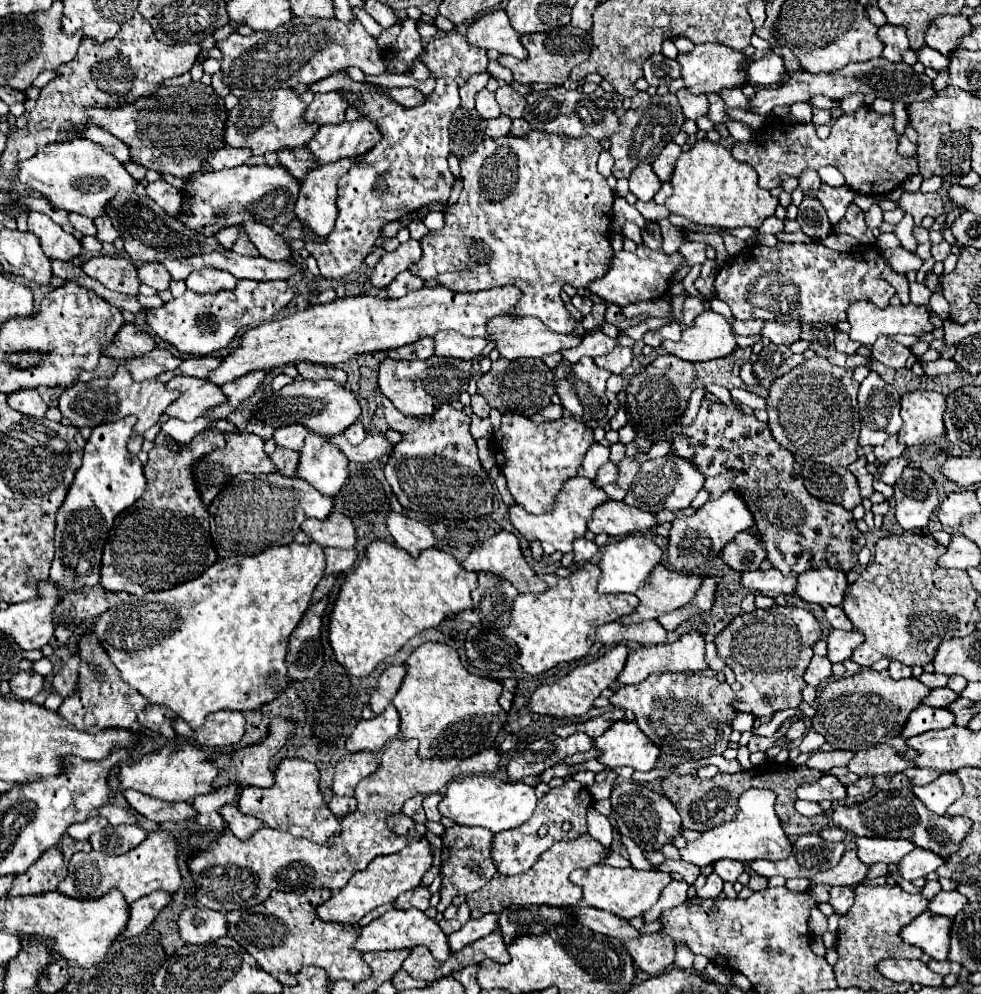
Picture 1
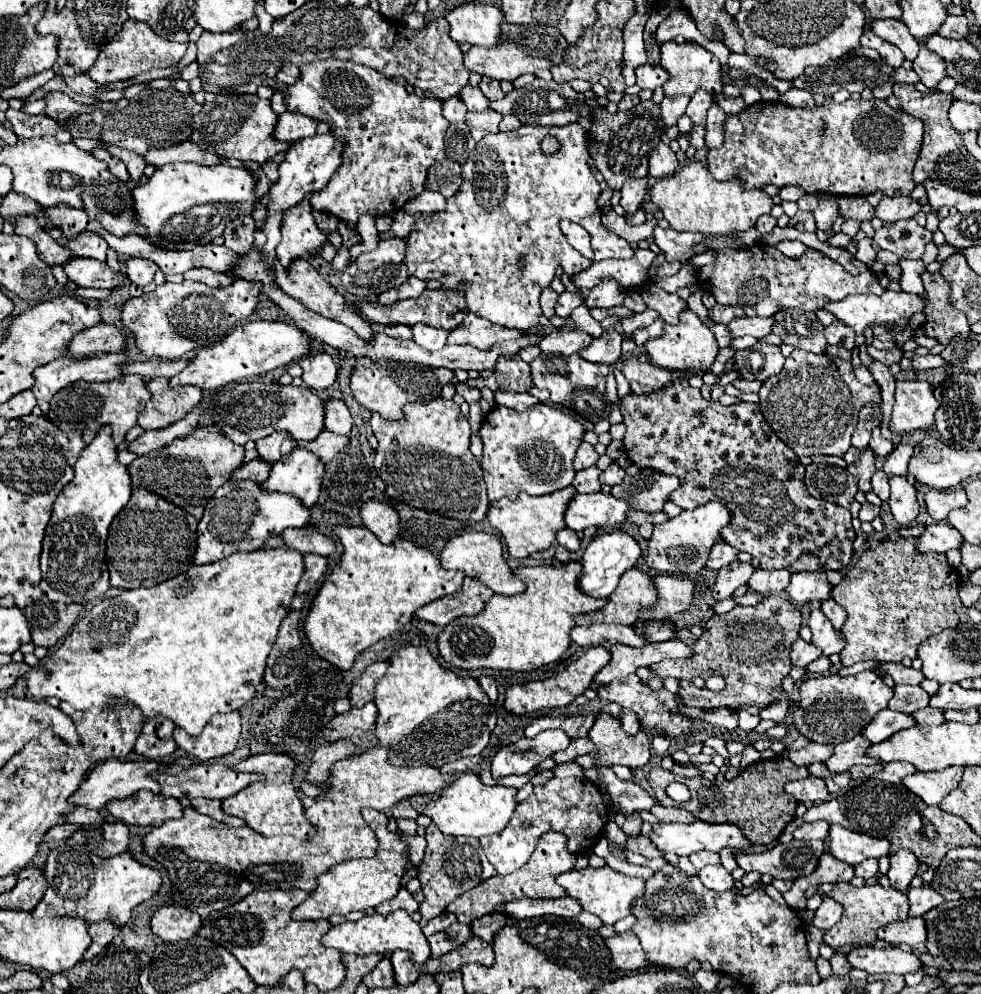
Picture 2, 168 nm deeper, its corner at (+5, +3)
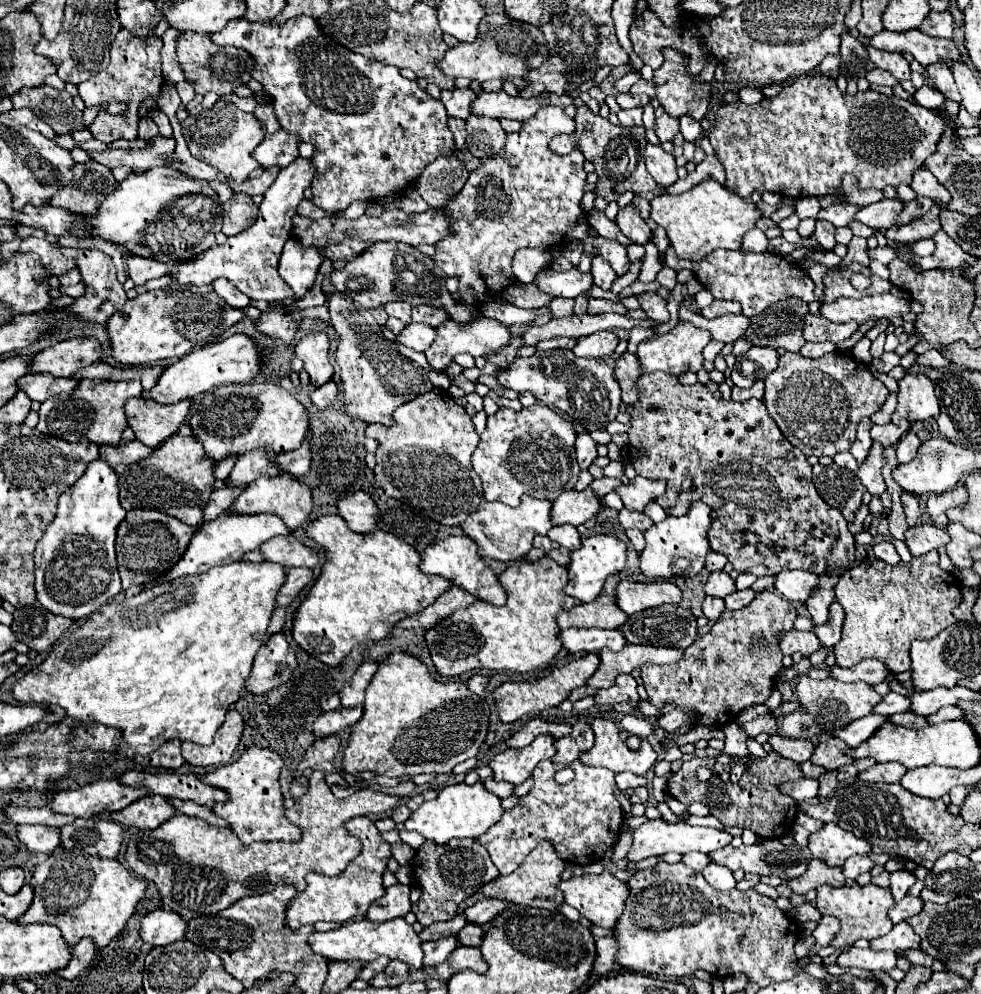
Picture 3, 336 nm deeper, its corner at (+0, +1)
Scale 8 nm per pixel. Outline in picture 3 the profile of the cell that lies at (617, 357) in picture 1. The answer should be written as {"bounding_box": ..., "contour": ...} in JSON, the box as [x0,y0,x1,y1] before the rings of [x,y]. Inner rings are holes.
{"bounding_box":[572,332,620,360],"contour":[[[596,332],[596,334],[590,334],[586,338],[580,338],[578,348],[574,348],[572,352],[578,358],[606,360],[606,358],[610,358],[614,354],[618,342],[620,342],[620,338],[614,332]]]}

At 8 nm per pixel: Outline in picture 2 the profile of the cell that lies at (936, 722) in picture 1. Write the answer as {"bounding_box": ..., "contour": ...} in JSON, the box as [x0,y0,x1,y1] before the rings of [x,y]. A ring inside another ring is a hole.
{"bounding_box":[861,710,915,744],"contour":[[[881,710],[881,714],[877,714],[877,718],[873,718],[873,722],[869,722],[869,726],[865,726],[865,730],[861,732],[871,744],[877,744],[881,740],[887,740],[891,734],[903,730],[903,728],[911,728],[915,726],[915,720],[909,714],[901,714],[901,712],[893,712],[893,710]]]}

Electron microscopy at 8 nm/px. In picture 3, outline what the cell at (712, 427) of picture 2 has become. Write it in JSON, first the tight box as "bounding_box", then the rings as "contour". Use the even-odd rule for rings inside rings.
{"bounding_box":[628,372,856,576],"contour":[[[664,372],[642,374],[638,386],[640,398],[632,410],[628,452],[632,450],[630,458],[638,476],[666,480],[666,494],[656,502],[668,516],[684,516],[690,504],[700,498],[714,508],[714,524],[710,530],[712,550],[728,556],[734,570],[752,572],[756,576],[776,576],[782,570],[794,568],[822,576],[838,568],[854,566],[856,542],[848,530],[846,518],[838,508],[832,508],[820,498],[812,484],[812,466],[806,456],[778,432],[762,400],[718,400],[704,384],[684,386],[676,376]]]}

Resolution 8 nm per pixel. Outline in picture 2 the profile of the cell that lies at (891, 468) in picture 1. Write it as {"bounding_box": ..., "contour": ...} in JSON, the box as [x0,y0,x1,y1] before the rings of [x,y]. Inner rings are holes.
{"bounding_box":[883,446,913,476],"contour":[[[895,446],[895,450],[887,456],[883,470],[887,476],[905,476],[907,474],[907,464],[913,456],[913,446]]]}

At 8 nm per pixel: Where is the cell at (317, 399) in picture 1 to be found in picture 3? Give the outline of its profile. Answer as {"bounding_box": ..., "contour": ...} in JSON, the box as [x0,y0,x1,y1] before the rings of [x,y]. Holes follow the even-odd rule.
{"bounding_box":[190,382,310,462],"contour":[[[270,382],[230,384],[194,398],[190,426],[214,462],[220,462],[228,454],[244,454],[260,446],[272,454],[290,452],[304,442],[310,430],[306,408],[288,390]]]}

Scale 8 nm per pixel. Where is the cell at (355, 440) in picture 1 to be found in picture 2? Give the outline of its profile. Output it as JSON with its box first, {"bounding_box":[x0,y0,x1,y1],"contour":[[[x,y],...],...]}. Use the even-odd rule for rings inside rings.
{"bounding_box":[325,398,353,436],"contour":[[[329,398],[325,402],[325,428],[335,434],[347,436],[351,432],[351,426],[353,426],[353,418],[345,402],[341,398]]]}

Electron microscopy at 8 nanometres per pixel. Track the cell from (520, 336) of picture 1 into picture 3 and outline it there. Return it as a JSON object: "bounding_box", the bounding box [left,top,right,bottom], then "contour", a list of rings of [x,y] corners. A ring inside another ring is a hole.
{"bounding_box":[424,316,510,370],"contour":[[[476,316],[474,320],[470,320],[466,324],[454,322],[454,320],[446,320],[446,324],[440,324],[436,328],[436,332],[438,332],[438,336],[436,336],[434,344],[424,352],[428,362],[436,370],[444,370],[450,364],[450,358],[454,358],[460,352],[466,352],[466,354],[472,354],[474,358],[478,358],[478,356],[484,356],[486,352],[496,352],[496,350],[500,350],[500,348],[510,344],[510,330],[502,322],[490,320],[486,316]]]}

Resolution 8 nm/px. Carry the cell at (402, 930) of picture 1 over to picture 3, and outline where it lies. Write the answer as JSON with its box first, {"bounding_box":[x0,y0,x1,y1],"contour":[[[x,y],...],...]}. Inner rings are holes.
{"bounding_box":[310,918,424,968],"contour":[[[394,918],[390,922],[370,922],[370,920],[360,920],[360,922],[346,922],[338,930],[330,932],[314,932],[310,936],[310,946],[316,954],[328,958],[328,960],[360,960],[360,962],[372,962],[378,956],[388,956],[388,958],[398,958],[414,968],[422,968],[424,952],[422,952],[422,940],[414,932],[414,928],[404,920],[404,918]]]}

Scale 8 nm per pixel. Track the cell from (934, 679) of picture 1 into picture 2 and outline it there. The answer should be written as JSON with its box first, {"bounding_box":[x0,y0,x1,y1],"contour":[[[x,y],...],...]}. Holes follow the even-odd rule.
{"bounding_box":[873,662,925,684],"contour":[[[879,662],[873,668],[873,672],[879,674],[879,676],[883,676],[883,674],[891,676],[895,684],[921,684],[921,680],[925,678],[925,676],[921,676],[919,670],[905,668],[903,664],[893,664],[893,662],[891,664],[889,662]]]}

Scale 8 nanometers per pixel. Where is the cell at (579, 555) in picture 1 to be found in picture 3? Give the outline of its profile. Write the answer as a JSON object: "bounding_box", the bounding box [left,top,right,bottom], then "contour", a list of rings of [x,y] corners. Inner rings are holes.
{"bounding_box":[548,526,580,550],"contour":[[[554,526],[550,532],[548,532],[548,538],[558,542],[560,546],[566,546],[568,550],[578,550],[580,548],[580,534],[574,526]]]}

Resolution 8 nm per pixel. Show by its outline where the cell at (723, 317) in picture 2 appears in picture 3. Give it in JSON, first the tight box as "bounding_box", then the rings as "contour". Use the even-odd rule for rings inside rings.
{"bounding_box":[702,300,740,318],"contour":[[[714,300],[714,304],[712,304],[710,308],[702,310],[702,314],[704,314],[706,318],[718,318],[718,316],[720,316],[720,314],[724,314],[724,312],[740,312],[740,306],[738,306],[738,302]]]}

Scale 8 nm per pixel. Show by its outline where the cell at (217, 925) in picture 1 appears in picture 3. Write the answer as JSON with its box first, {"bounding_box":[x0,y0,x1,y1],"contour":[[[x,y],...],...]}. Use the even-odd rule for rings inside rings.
{"bounding_box":[140,908,188,946],"contour":[[[158,908],[142,918],[140,936],[152,946],[166,946],[172,942],[186,940],[186,928],[188,922],[180,914]]]}

